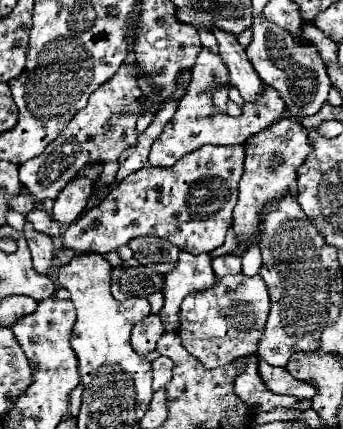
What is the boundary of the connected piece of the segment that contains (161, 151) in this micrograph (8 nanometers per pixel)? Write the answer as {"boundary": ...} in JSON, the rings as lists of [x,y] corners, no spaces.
{"boundary":[[[203,49],[197,59],[195,71],[191,75],[187,95],[181,99],[173,119],[165,125],[163,133],[151,147],[151,153],[149,153],[151,165],[171,167],[181,157],[185,157],[187,153],[191,153],[195,149],[201,149],[203,145],[243,145],[249,137],[253,137],[259,131],[273,125],[277,121],[277,117],[285,111],[283,99],[279,99],[279,95],[275,95],[275,91],[271,91],[271,87],[265,87],[263,99],[259,99],[259,103],[245,103],[241,117],[223,115],[223,113],[215,111],[215,105],[213,105],[213,93],[219,89],[219,85],[230,86],[230,81],[227,79],[227,67],[225,67],[225,63],[221,63],[219,55]]]}

